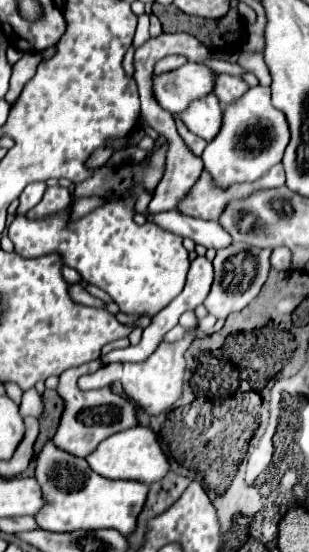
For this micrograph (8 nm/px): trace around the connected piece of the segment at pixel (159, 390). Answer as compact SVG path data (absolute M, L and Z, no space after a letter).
M180 339L174 343L160 343L156 351L144 361L144 363L108 363L100 367L96 373L82 375L80 389L88 391L94 389L94 379L120 379L124 385L124 391L128 397L136 401L146 413L158 415L166 411L184 391L186 387L186 361L184 361L184 351L190 347L194 339Z

